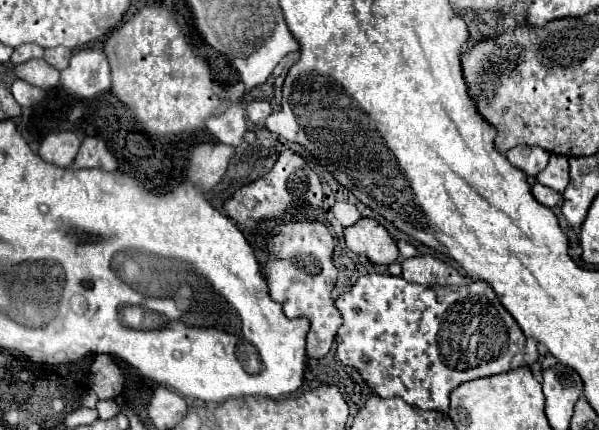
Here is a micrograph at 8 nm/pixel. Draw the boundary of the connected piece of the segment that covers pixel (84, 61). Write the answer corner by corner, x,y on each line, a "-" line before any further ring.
87,48
73,54
71,64
61,70
59,88
79,100
95,98
111,88
111,72
105,52
99,48

